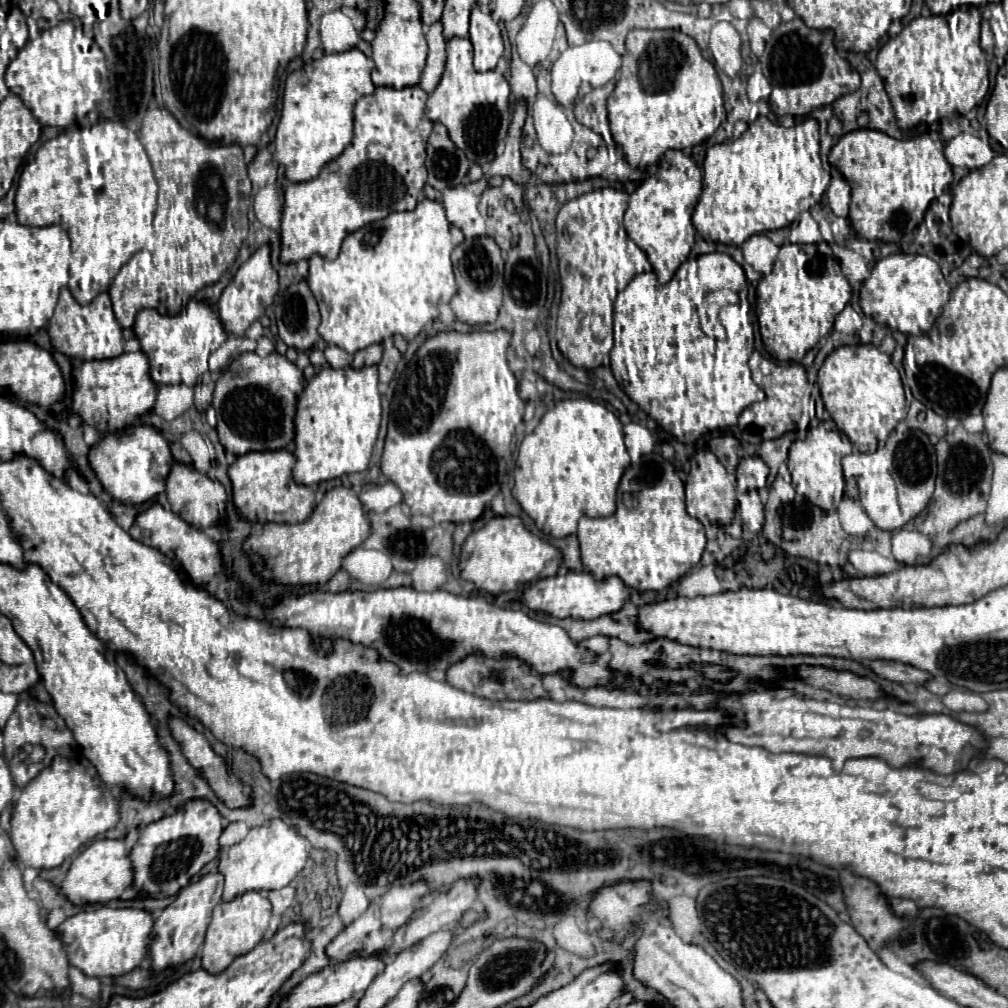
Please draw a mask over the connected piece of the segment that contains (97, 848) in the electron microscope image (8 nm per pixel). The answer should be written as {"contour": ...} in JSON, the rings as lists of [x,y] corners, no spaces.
{"contour":[[[96,840],[84,848],[72,862],[66,878],[60,884],[60,892],[74,904],[106,904],[118,900],[120,894],[132,884],[132,864],[122,840]]]}

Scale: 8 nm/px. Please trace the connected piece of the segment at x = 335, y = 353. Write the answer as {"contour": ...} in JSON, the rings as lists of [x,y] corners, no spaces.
{"contour":[[[334,344],[326,346],[324,356],[326,356],[326,360],[328,360],[328,364],[330,364],[332,368],[348,368],[348,366],[352,364],[352,354],[344,352],[342,348],[338,348],[338,346],[334,346]]]}

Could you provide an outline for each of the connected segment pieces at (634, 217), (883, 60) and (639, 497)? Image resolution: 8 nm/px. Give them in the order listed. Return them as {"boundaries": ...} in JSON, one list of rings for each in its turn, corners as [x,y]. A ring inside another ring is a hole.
{"boundaries":[[[[668,150],[658,164],[652,178],[646,178],[632,194],[628,210],[624,214],[624,228],[630,240],[646,252],[660,284],[666,284],[678,270],[678,266],[688,258],[694,246],[694,224],[692,212],[702,192],[702,172],[692,156],[682,150]]],[[[964,6],[947,15],[920,16],[880,48],[876,68],[902,130],[920,122],[930,125],[951,114],[968,114],[984,100],[990,82],[988,62],[980,48],[981,21],[981,10],[976,6]],[[936,90],[946,90],[950,98]]],[[[648,454],[638,464],[626,468],[618,486],[618,508],[608,518],[588,518],[582,516],[578,522],[578,540],[582,550],[582,562],[586,570],[596,576],[596,580],[618,576],[628,588],[664,590],[680,576],[684,576],[692,566],[700,562],[706,546],[705,530],[696,518],[690,518],[684,506],[684,484],[676,474],[676,468],[664,460],[660,454]]]]}

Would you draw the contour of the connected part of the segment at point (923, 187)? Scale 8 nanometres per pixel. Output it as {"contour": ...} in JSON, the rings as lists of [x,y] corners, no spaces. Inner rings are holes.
{"contour":[[[854,130],[838,140],[828,160],[838,166],[852,188],[850,224],[866,240],[900,242],[904,234],[924,222],[928,204],[952,182],[952,166],[944,158],[944,144],[934,131],[898,140],[878,130]]]}

